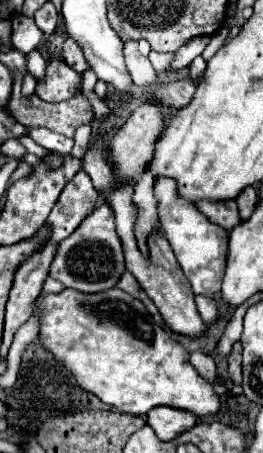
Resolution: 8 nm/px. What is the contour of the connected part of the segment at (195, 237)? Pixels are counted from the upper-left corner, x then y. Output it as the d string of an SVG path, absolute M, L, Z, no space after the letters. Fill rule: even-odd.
M158 178L154 194L160 202L158 214L160 214L162 232L166 234L194 294L202 294L202 296L220 294L220 284L222 284L222 276L226 270L226 254L228 254L226 230L208 222L208 218L204 218L194 204L188 204L188 200L178 198L176 182L172 178Z

